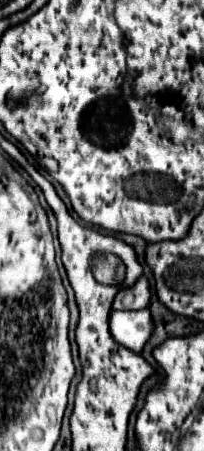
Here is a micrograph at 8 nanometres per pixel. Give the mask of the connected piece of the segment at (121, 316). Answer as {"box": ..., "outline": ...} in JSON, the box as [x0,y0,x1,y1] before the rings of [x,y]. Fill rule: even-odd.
{"box":[110,309,152,353],"outline":[[[148,309],[140,311],[110,311],[110,333],[112,339],[122,345],[130,347],[130,351],[140,353],[144,343],[150,337],[152,331],[152,319]]]}

